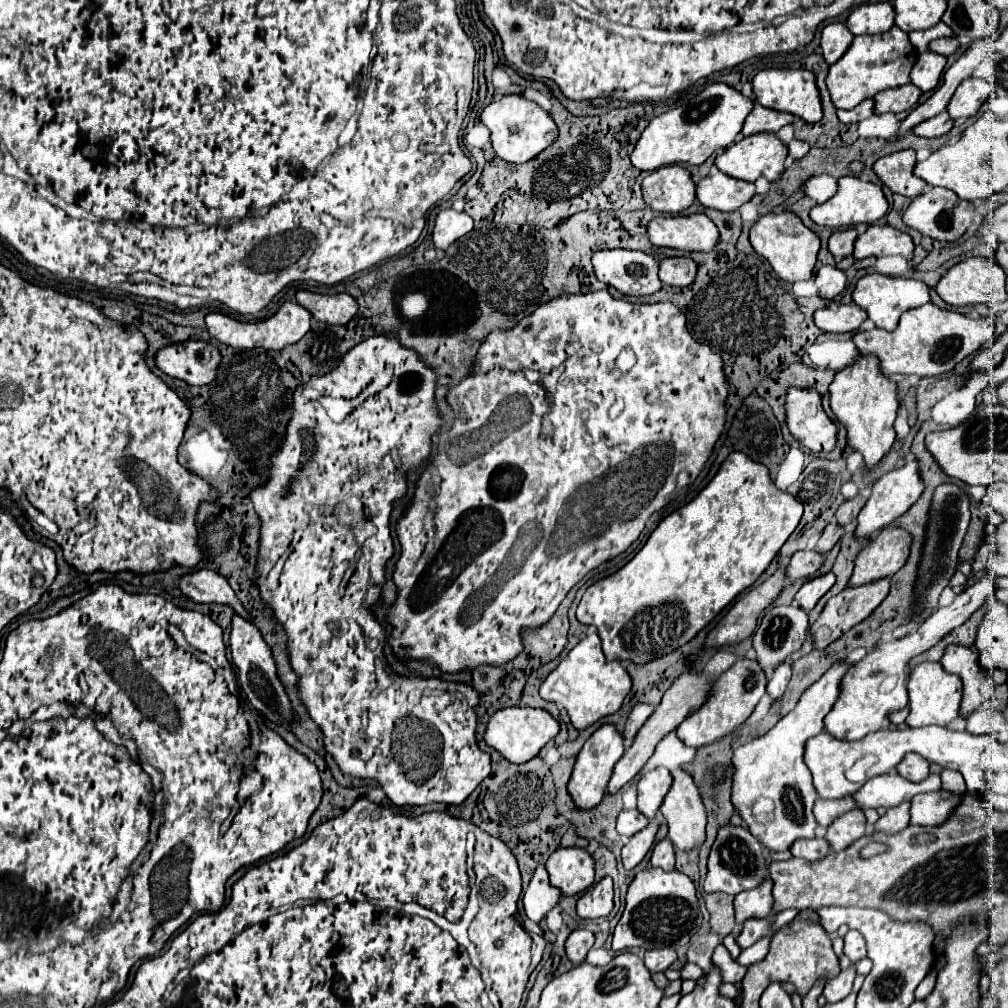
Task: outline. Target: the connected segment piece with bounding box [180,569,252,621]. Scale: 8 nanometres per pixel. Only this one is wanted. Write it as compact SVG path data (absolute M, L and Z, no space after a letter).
M200 569L192 575L182 577L180 581L180 591L194 599L196 603L218 603L218 605L228 605L232 607L236 613L240 613L244 619L252 621L250 611L244 609L244 605L238 601L236 593L232 591L232 587L228 585L228 581L210 569Z

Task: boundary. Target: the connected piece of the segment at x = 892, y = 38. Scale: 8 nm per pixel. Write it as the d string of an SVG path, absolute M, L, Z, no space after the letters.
M896 25L880 35L866 35L866 37L854 37L848 51L838 59L834 65L830 65L828 71L828 91L830 99L836 109L854 109L864 99L872 99L878 91L890 89L890 87L902 87L910 83L910 71L916 63L918 51L908 41L908 33L898 29Z

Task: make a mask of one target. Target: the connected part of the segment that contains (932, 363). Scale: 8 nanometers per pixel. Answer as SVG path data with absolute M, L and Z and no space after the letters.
M928 303L918 309L906 311L902 315L900 325L896 331L888 333L882 329L872 329L864 333L854 335L854 343L862 355L878 355L882 373L892 375L918 375L918 377L932 377L952 371L962 359L976 353L986 343L992 343L996 337L994 333L994 319L992 317L980 317L970 319L958 311L940 309L934 303Z

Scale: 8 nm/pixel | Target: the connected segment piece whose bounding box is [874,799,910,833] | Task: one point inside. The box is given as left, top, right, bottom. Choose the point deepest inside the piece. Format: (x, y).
(896, 819)

